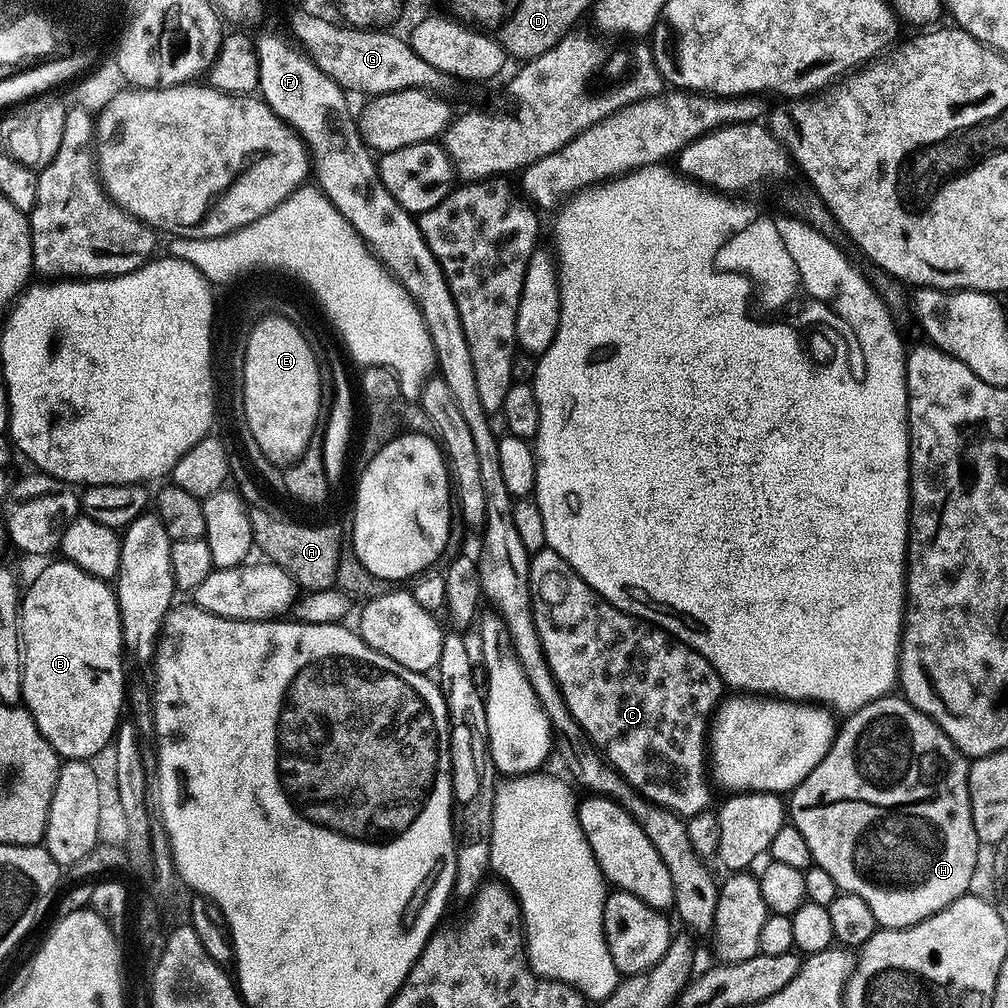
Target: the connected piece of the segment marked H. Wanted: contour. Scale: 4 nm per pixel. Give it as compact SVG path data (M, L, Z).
M889 694L887 696L880 697L879 700L870 702L866 706L862 706L857 712L851 713L847 717L848 720L839 725L836 738L833 740L830 750L826 754L826 758L822 758L822 762L818 762L818 766L814 766L814 770L810 770L810 774L803 780L802 783L796 788L793 788L790 793L790 823L794 825L798 830L802 830L802 838L806 838L806 843L810 845L810 854L812 855L813 865L822 870L826 870L826 874L830 874L830 878L834 878L837 889L840 892L849 892L850 894L858 894L858 898L862 898L862 902L866 902L866 906L870 906L870 910L874 910L874 918L877 925L881 929L885 928L909 928L914 926L918 922L922 922L926 918L930 918L936 912L941 912L946 906L950 906L959 896L965 895L969 891L968 888L972 884L972 875L976 872L976 859L980 856L982 851L982 845L980 840L974 834L974 822L972 821L972 811L970 810L970 798L968 797L968 765L969 761L966 759L963 752L956 747L951 738L939 726L937 726L925 712L920 712L911 704L910 701L904 699L900 694Z

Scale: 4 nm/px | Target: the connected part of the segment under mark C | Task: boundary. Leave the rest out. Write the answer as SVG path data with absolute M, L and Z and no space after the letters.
M545 546L542 551L535 553L528 562L528 585L532 595L532 617L534 626L538 630L538 638L542 642L542 650L548 665L552 670L552 676L556 679L556 684L560 687L564 701L576 721L582 726L582 730L588 735L588 739L596 745L602 753L605 761L620 773L620 777L631 788L636 789L641 796L659 805L660 808L668 808L681 818L697 816L699 812L705 811L709 805L708 786L706 780L706 735L710 730L710 717L714 709L722 699L722 681L720 676L694 650L690 644L681 644L674 636L669 636L662 628L657 628L655 624L649 624L647 620L641 620L639 616L631 612L617 612L611 604L600 599L588 583L583 580L578 573L558 553L550 547Z

